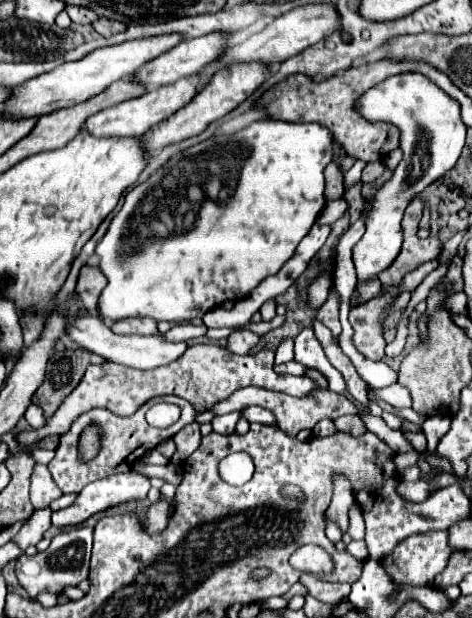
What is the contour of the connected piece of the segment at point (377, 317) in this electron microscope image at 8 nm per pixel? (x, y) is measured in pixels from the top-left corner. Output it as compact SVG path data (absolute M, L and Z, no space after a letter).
M387 291L379 297L365 301L361 307L351 309L349 323L353 327L353 345L357 351L371 359L379 361L383 357L383 349L387 345L383 337L383 323L387 319L387 307L391 307L397 297L391 297Z

